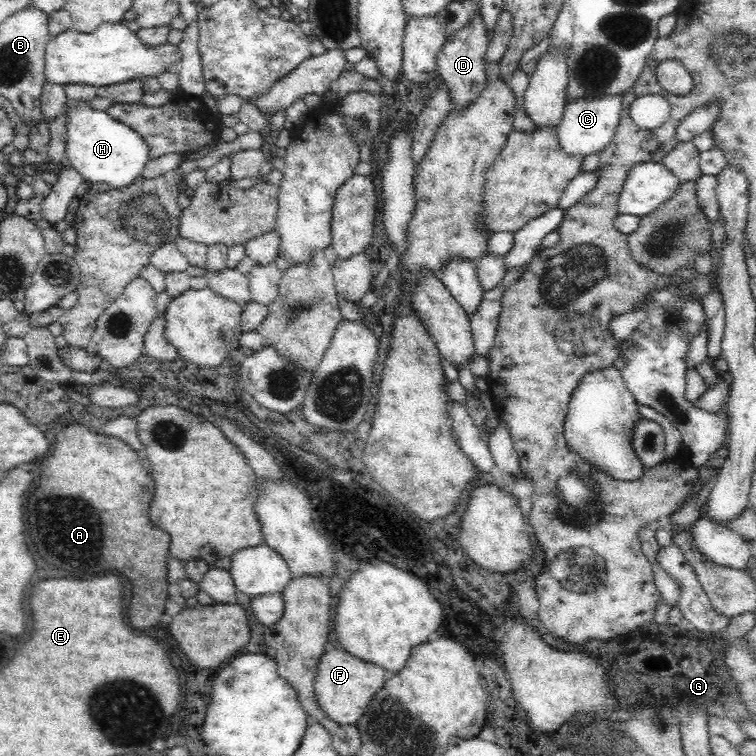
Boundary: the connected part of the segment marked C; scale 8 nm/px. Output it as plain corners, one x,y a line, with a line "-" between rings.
588,95
568,103
562,120
556,126
556,137
564,153
587,157
602,152
612,142
619,125
622,101
622,95

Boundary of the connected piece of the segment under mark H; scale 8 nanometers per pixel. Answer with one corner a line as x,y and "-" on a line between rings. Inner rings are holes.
67,100
66,108
63,112
67,124
67,138
65,150
65,162
71,164
81,175
84,181
89,183
104,183
112,189
130,186
141,174
149,157
148,145
144,139
131,127
116,121
105,111
94,110
88,107
87,101

